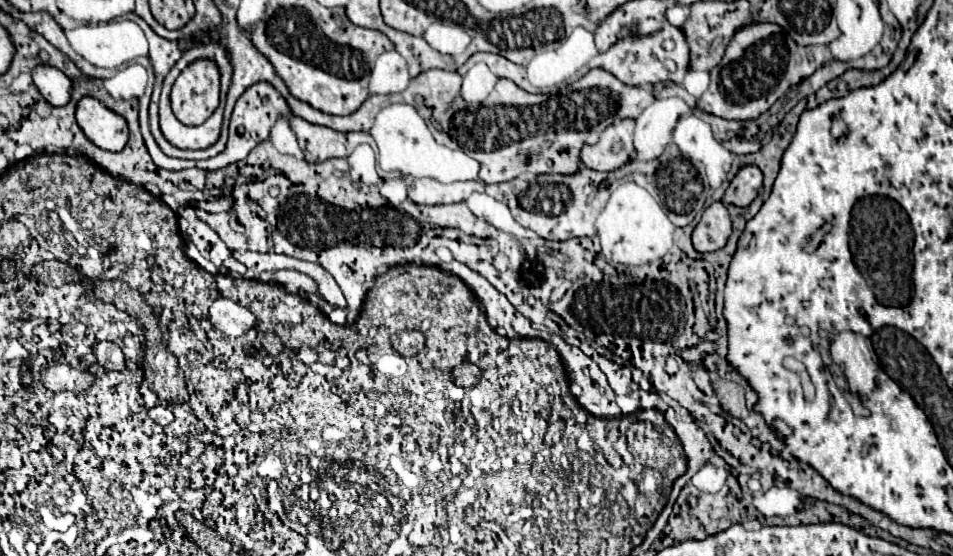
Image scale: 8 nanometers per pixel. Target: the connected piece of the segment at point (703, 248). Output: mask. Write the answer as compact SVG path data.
M716 201L704 211L700 223L694 227L692 233L694 249L700 253L718 251L726 245L730 233L732 233L732 223L726 205L722 201Z

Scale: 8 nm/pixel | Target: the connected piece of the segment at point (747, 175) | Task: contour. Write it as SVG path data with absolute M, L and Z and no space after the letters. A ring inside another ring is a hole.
M744 165L730 181L730 185L724 193L724 203L748 207L754 201L754 197L758 195L760 187L762 187L762 171L754 165Z

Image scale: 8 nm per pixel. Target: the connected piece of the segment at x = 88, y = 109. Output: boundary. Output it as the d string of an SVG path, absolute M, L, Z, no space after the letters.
M82 97L76 105L76 121L84 135L106 151L122 151L128 143L126 121L94 97Z

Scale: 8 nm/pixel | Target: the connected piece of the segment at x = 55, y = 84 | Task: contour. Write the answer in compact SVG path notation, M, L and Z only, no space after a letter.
M50 65L34 67L32 83L40 91L40 95L54 107L66 105L68 99L70 99L72 81L56 67L50 67Z

